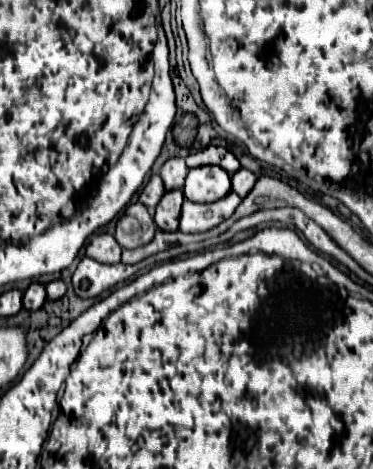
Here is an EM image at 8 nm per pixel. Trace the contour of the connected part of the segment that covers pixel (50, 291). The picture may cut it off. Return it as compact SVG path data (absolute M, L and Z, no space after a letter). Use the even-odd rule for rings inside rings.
M54 279L54 281L50 281L48 285L46 285L46 299L48 301L54 301L54 299L60 299L62 295L66 293L66 283L62 281L62 279Z

